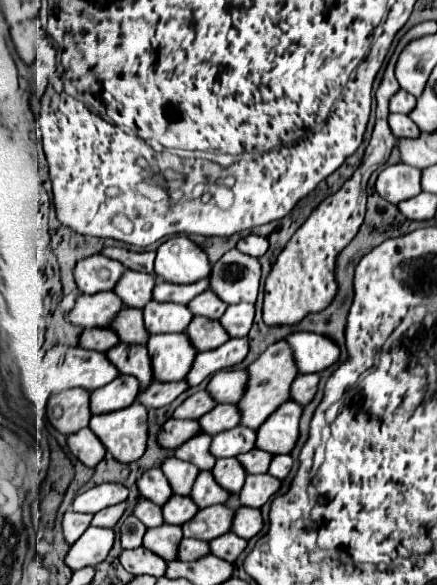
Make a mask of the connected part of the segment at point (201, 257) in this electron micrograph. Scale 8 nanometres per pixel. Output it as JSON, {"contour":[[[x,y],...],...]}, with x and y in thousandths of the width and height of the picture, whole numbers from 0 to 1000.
{"contour":[[[396,403],[359,424],[355,472],[391,485],[446,485],[478,475],[474,434],[428,403]]]}

